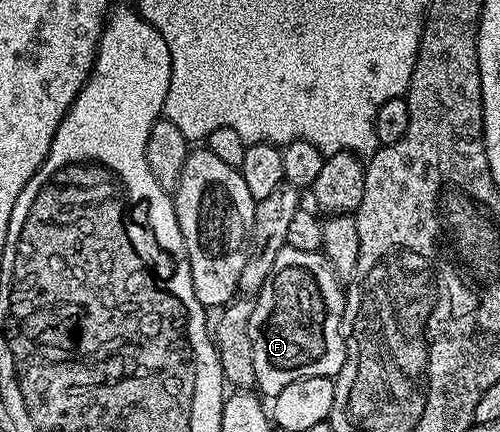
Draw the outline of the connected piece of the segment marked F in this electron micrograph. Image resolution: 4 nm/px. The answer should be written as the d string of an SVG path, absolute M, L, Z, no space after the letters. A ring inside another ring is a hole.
M285 245L279 252L279 256L275 256L275 264L271 264L271 272L267 280L253 298L253 311L249 325L255 348L255 386L262 395L277 395L287 385L295 381L307 380L308 377L336 379L345 359L345 330L343 329L345 295L342 279L330 268L324 254L299 252L299 248Z

